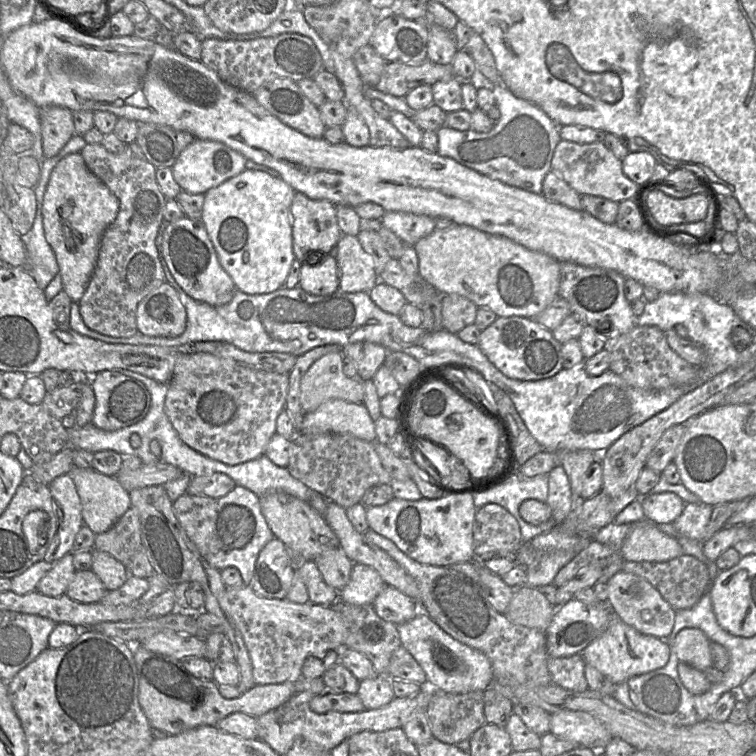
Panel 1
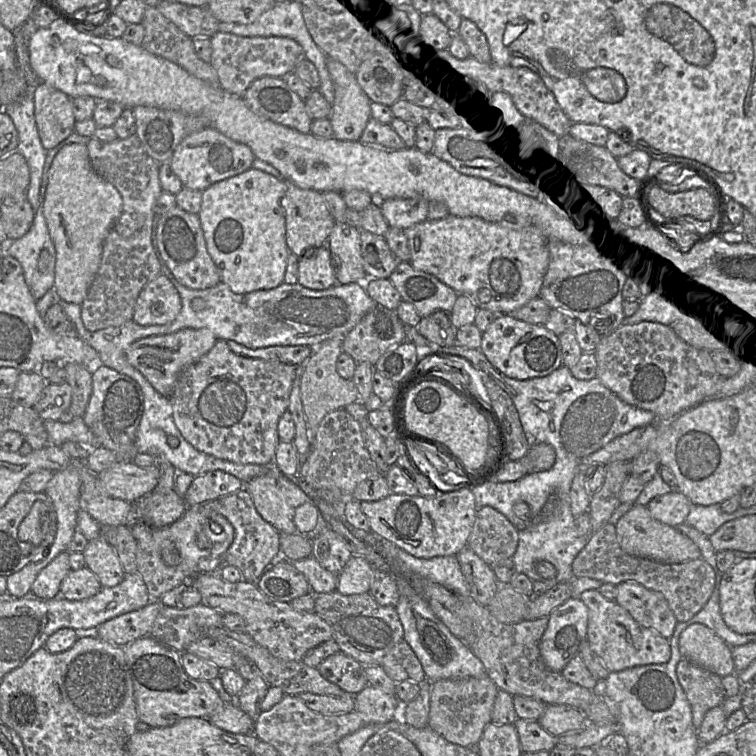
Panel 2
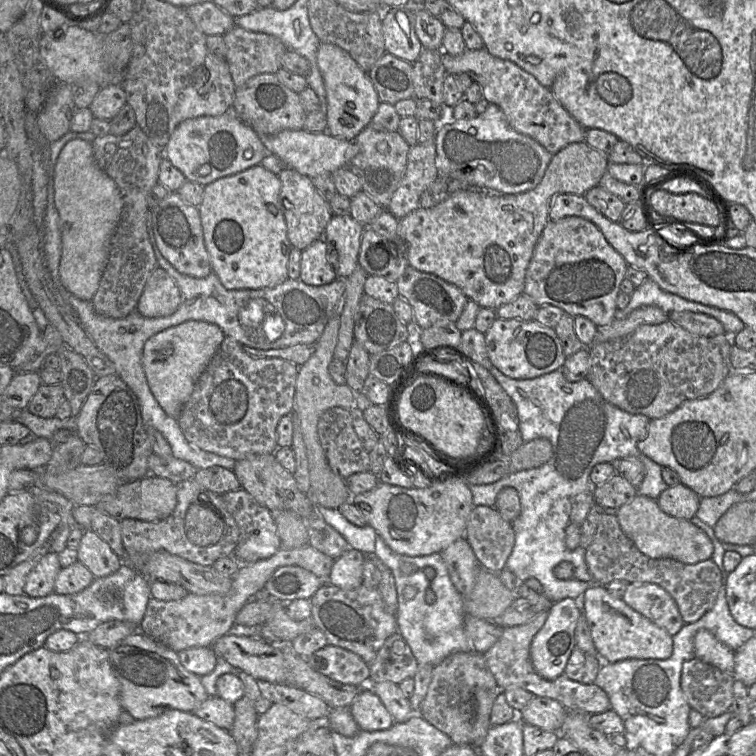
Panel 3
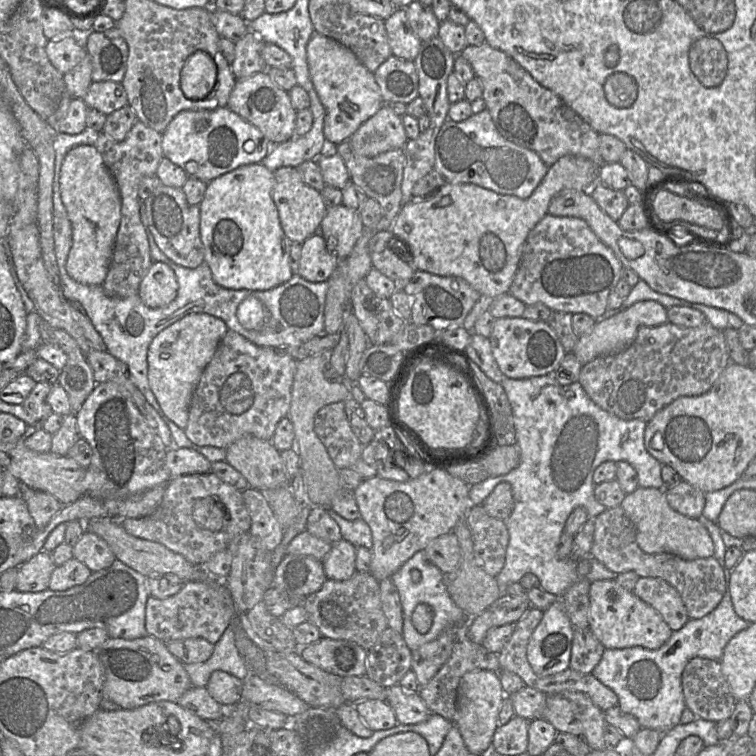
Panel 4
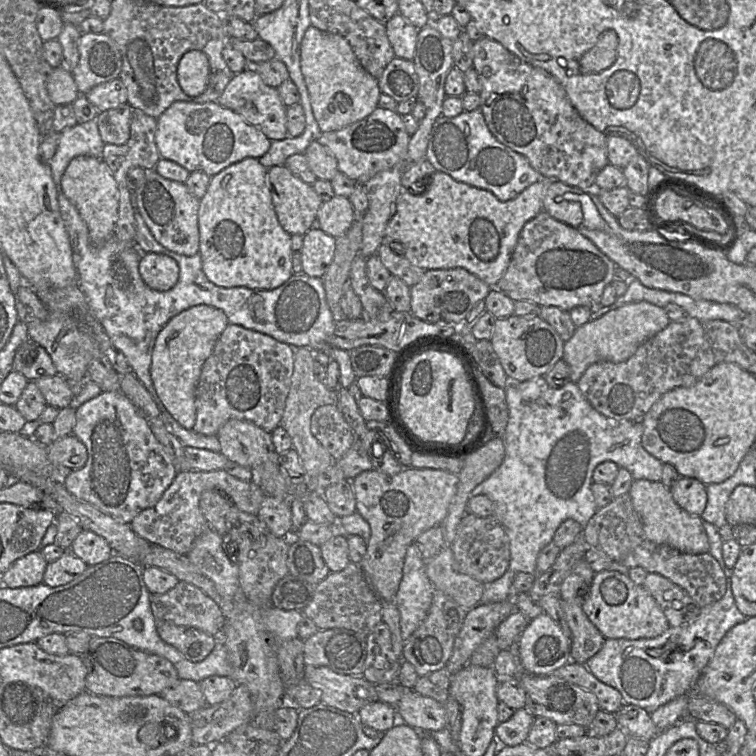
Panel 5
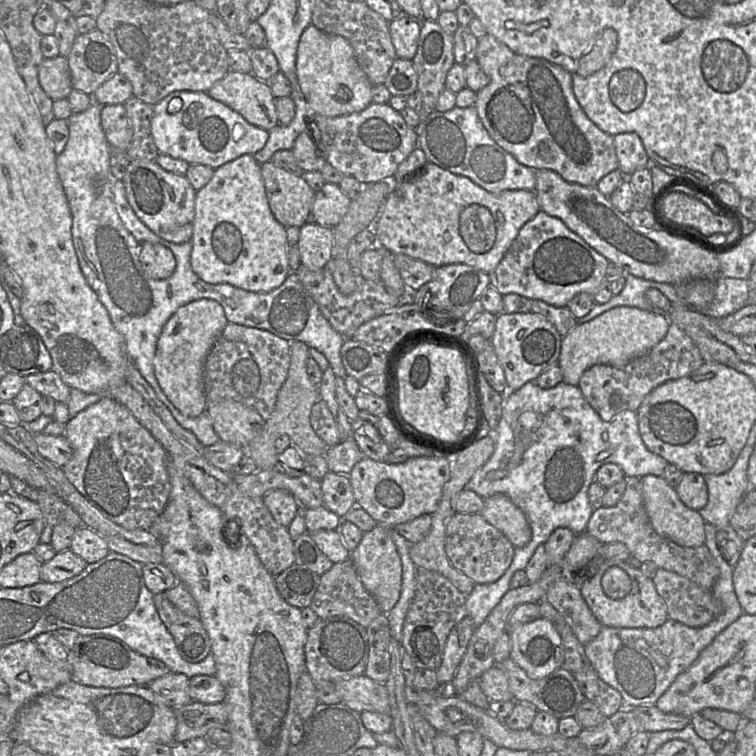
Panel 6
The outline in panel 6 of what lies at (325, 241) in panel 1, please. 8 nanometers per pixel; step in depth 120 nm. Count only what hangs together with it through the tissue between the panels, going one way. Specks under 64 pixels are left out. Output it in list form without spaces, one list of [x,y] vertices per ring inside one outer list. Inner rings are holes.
[[[271,161],[261,164],[271,211],[285,227],[302,227],[312,215],[316,192],[302,178]]]

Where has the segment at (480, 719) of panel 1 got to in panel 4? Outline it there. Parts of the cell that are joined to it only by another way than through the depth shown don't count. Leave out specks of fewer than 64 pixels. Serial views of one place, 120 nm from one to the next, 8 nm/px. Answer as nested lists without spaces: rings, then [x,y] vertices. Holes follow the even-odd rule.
[[[460,638],[454,644],[451,656],[433,676],[419,689],[419,695],[432,714],[437,714],[455,723],[457,714],[457,690],[462,676],[472,670],[483,669],[499,673],[498,654],[488,651],[483,645],[476,644],[468,638]]]

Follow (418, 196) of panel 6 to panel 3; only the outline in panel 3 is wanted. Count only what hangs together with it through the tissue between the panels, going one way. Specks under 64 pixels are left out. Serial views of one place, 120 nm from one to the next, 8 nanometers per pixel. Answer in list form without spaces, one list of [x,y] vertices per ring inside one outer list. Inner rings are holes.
[[[585,141],[574,142],[552,156],[542,180],[532,190],[504,194],[481,189],[459,189],[451,192],[443,202],[434,207],[418,207],[398,220],[398,239],[401,247],[406,247],[408,265],[454,284],[480,307],[496,310],[523,294],[526,270],[535,245],[550,220],[550,206],[554,197],[562,193],[585,195],[599,184],[608,164],[607,154]]]

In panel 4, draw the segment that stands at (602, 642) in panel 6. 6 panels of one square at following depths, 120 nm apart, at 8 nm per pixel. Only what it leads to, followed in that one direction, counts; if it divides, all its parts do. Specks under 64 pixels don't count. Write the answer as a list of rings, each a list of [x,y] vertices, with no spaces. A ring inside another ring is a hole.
[[[702,515],[698,521],[708,531],[714,544],[713,557],[727,575],[727,586],[718,606],[704,617],[689,619],[681,629],[672,631],[668,641],[657,650],[642,647],[605,649],[600,662],[591,673],[617,694],[618,707],[634,716],[642,728],[654,729],[662,733],[680,724],[681,715],[686,708],[682,688],[682,673],[686,664],[693,658],[720,661],[727,643],[750,625],[740,618],[733,608],[729,592],[731,570],[725,565],[724,556],[727,548],[722,541],[720,528]]]

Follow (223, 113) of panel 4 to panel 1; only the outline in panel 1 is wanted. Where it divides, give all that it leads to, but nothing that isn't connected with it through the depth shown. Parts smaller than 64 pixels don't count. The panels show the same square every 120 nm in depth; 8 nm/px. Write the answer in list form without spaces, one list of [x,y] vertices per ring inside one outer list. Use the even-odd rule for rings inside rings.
[[[195,139],[180,154],[172,167],[176,182],[183,191],[205,194],[246,169],[247,158],[229,146],[212,140]]]

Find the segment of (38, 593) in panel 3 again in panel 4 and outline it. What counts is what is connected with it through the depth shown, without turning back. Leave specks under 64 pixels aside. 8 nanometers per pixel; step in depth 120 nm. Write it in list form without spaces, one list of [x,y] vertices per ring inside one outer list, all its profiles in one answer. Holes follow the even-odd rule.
[[[40,551],[18,567],[16,590],[40,592],[49,589],[51,575],[55,568],[51,552]]]

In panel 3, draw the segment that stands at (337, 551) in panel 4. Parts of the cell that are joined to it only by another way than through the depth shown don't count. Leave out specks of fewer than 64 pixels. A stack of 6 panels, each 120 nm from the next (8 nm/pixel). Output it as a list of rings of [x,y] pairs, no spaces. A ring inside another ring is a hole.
[[[349,548],[334,560],[328,583],[345,590],[355,589],[363,583],[363,564],[366,555]]]

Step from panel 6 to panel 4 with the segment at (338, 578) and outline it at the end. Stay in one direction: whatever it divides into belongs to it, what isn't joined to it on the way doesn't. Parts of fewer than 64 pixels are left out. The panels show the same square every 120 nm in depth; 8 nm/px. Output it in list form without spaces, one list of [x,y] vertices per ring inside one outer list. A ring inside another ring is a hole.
[[[356,571],[347,580],[326,579],[321,588],[304,600],[307,620],[312,622],[323,637],[348,640],[369,651],[388,627],[381,608],[379,581],[370,572]]]

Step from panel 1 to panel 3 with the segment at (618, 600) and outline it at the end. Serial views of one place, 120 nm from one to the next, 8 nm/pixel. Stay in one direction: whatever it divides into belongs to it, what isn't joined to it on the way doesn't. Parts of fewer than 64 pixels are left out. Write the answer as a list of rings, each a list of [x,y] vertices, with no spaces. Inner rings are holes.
[[[629,583],[621,599],[671,636],[685,624],[673,597],[654,583]]]

